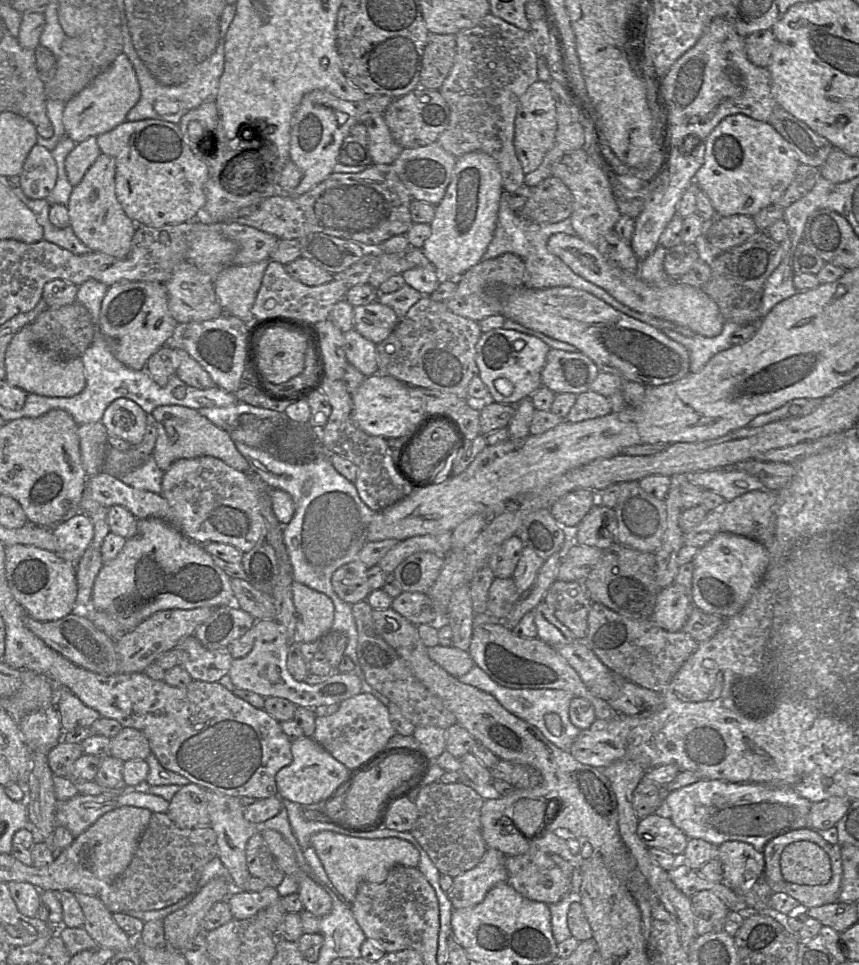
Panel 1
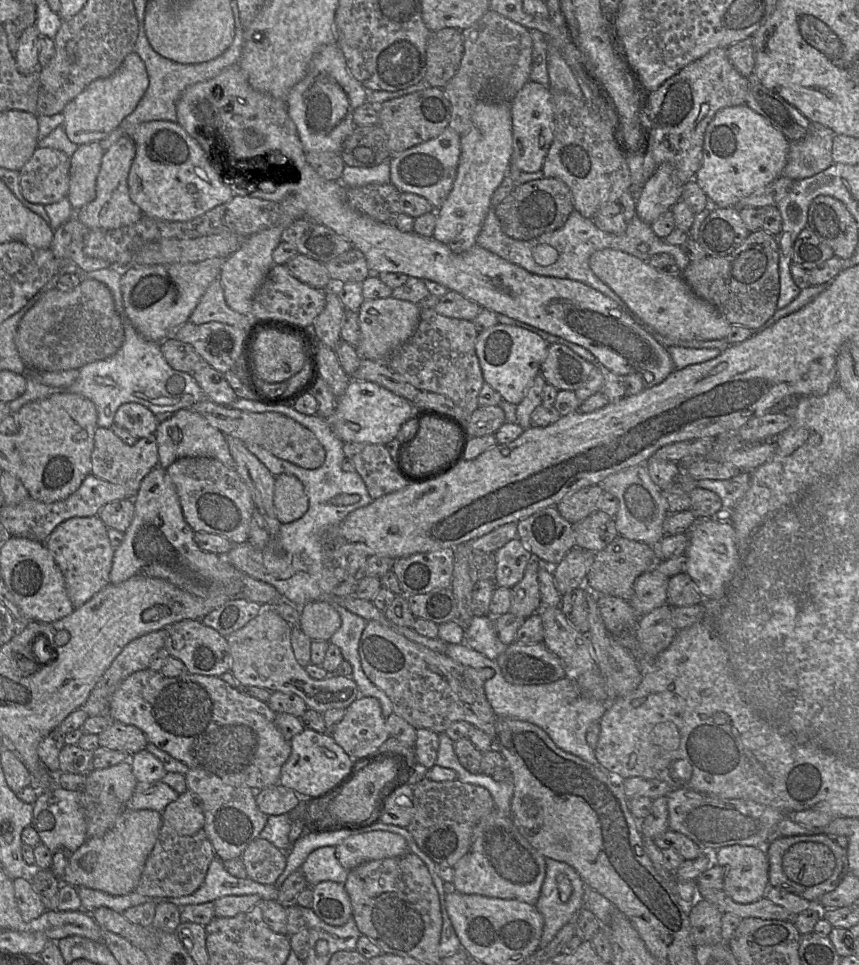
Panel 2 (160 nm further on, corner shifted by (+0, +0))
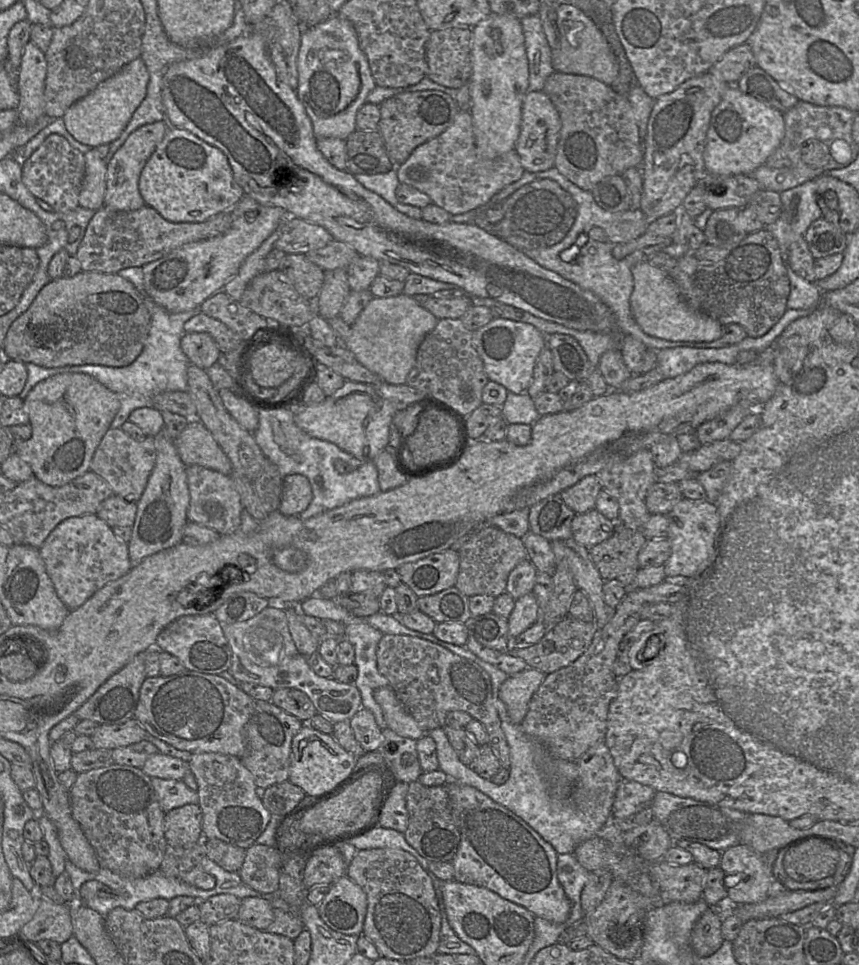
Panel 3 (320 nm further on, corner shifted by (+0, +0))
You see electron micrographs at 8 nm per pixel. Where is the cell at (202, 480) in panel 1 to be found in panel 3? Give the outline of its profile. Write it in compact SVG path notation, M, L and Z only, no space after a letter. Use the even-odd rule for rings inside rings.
M200 465L187 466L186 474L190 494L187 510L188 521L211 528L220 535L229 535L240 531L243 505L233 477Z

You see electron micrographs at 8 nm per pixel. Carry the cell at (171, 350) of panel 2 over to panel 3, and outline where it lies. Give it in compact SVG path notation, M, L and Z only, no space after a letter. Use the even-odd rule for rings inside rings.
M206 332L184 333L180 346L190 364L207 370L221 353L215 340Z

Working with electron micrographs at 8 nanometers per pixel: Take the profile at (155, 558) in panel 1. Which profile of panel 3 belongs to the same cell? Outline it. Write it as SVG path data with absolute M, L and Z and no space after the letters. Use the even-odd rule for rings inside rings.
M164 429L154 438L157 452L156 462L146 488L136 502L137 513L132 526L131 539L127 543L132 565L138 564L147 556L182 542L183 529L188 522L187 510L190 494L187 484L187 465L182 462L174 439L169 437Z

